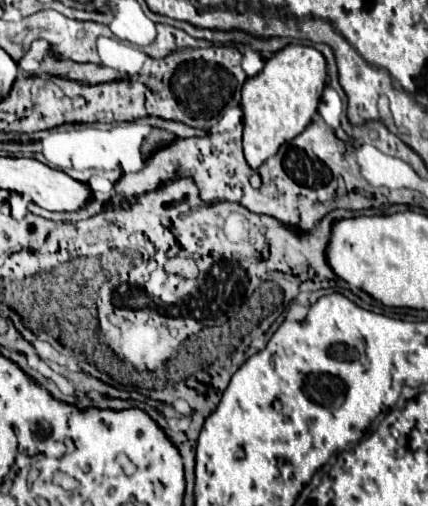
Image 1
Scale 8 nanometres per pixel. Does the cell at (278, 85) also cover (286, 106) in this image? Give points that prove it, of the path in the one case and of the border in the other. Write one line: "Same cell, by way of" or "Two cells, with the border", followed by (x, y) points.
Same cell, by way of (282, 97)

